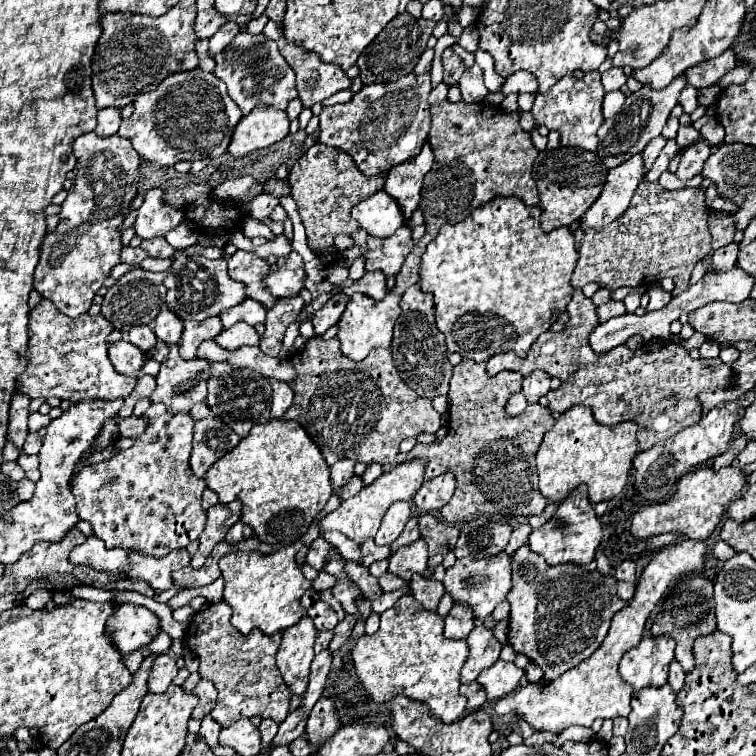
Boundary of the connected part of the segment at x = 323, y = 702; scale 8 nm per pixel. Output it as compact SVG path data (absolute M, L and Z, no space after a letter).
M319 698L319 702L313 706L307 722L307 738L313 746L325 744L335 732L339 730L337 712L333 708L331 698Z

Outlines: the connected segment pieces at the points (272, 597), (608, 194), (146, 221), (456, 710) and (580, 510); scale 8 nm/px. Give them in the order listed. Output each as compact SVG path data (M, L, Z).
M309 528L295 544L279 548L277 552L271 554L233 552L219 560L219 568L225 578L223 600L233 608L231 624L241 634L249 634L253 628L259 628L263 634L271 636L275 632L281 632L283 628L291 628L307 614L305 608L301 606L301 596L311 588L311 580L303 576L301 568L295 562L295 554L303 548L303 545L310 546L319 536L335 546L345 560L361 563L360 545L338 531L321 533L319 528Z
M641 154L623 162L619 168L609 170L603 192L599 194L595 204L583 214L583 218L579 220L579 228L583 232L601 230L615 222L629 208L631 196L641 178L643 178Z
M153 188L145 192L145 202L139 208L139 216L135 220L137 236L141 238L155 238L165 236L169 230L179 226L183 222L183 216L175 212L175 208L163 204L163 190Z
M405 594L397 604L381 614L381 628L375 636L363 636L351 650L355 672L377 704L389 702L393 696L409 696L425 702L443 722L455 722L463 716L465 702L459 694L459 670L467 660L467 642L443 636L443 618L427 612L419 602Z
M581 484L567 496L569 500L563 500L555 512L555 516L543 524L539 530L533 530L529 536L529 548L537 554L541 554L547 564L589 564L595 558L595 550L601 542L601 524L593 510L593 504L587 502L587 486Z

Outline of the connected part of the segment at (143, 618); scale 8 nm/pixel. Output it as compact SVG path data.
M117 604L105 626L105 634L121 654L145 648L159 632L159 618L137 604Z

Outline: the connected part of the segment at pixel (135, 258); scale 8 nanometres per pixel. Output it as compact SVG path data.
M125 246L123 248L123 262L125 264L131 264L131 266L137 266L141 264L149 254L143 250L143 248L131 248L131 246Z

